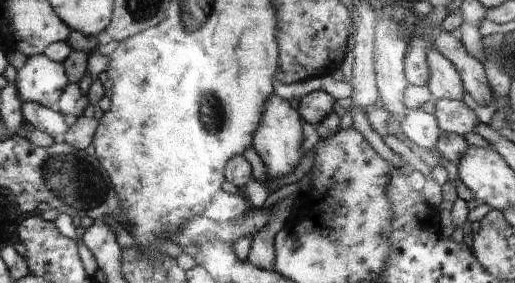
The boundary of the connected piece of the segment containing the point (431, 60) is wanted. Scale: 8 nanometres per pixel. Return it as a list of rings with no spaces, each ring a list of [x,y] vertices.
[[[437,48],[427,50],[425,54],[429,66],[427,86],[431,90],[432,100],[439,98],[461,101],[465,89],[459,71]]]

